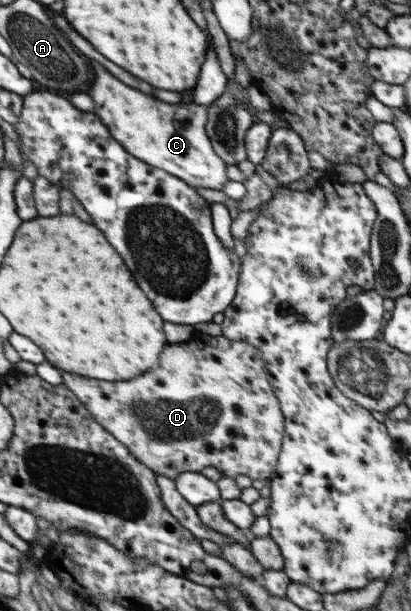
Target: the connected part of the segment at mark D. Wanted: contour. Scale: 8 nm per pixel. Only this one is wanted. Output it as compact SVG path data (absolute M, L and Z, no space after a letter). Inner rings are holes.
M203 331L203 336L199 340L187 340L177 344L167 344L167 350L163 350L163 362L159 362L159 370L151 370L151 374L143 374L139 378L135 378L133 382L103 382L103 380L95 380L95 378L85 378L79 374L71 374L71 372L63 372L63 379L71 390L83 400L87 408L93 412L95 418L98 419L103 426L107 427L118 440L121 440L135 459L145 463L150 470L158 476L167 476L169 479L177 479L181 473L194 471L200 473L209 466L217 468L221 474L227 477L237 477L237 475L247 475L253 481L265 480L271 477L271 474L277 469L277 456L282 452L282 441L284 434L284 418L280 404L276 394L273 392L272 386L268 381L268 374L265 370L265 361L259 353L259 349L255 345L251 345L247 341L233 341L227 337L210 336Z

